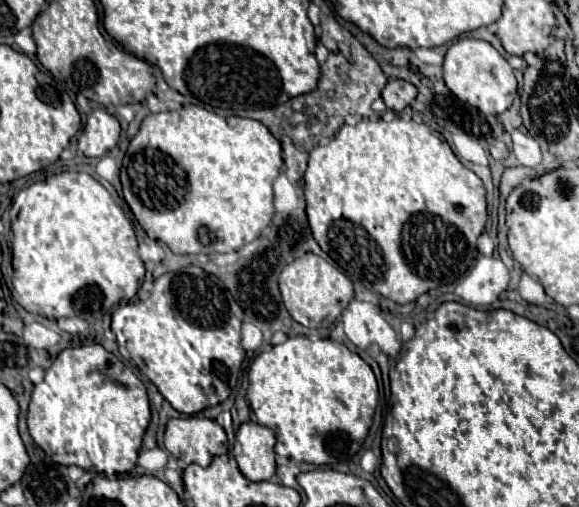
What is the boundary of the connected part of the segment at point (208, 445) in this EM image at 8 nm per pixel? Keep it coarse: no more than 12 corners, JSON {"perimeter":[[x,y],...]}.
{"perimeter":[[203,416],[170,419],[164,446],[184,464],[208,466],[226,432]]}

